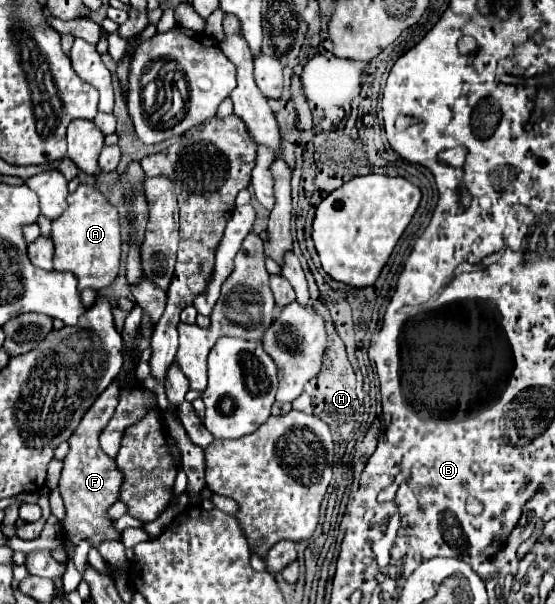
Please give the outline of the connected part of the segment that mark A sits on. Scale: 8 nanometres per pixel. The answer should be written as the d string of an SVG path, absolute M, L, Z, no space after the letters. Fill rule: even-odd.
M79 185L77 191L67 197L67 209L51 225L51 239L55 243L55 269L71 271L79 281L79 291L99 291L117 277L121 255L119 213L97 187Z

